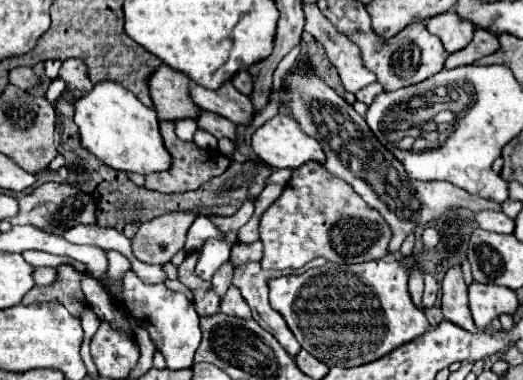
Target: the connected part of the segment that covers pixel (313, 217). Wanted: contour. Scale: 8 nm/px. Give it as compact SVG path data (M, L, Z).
M315 161L305 163L301 169L293 171L289 183L285 185L281 197L269 205L259 221L261 241L265 245L265 255L261 259L263 269L301 269L315 257L325 257L331 263L365 263L373 259L387 257L387 245L393 237L387 221L353 191L353 187L331 175L325 167Z

